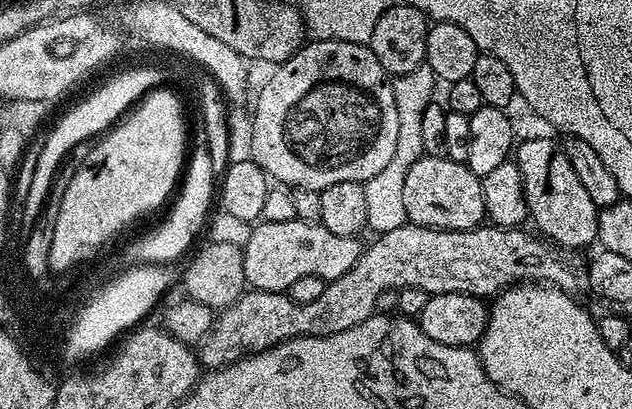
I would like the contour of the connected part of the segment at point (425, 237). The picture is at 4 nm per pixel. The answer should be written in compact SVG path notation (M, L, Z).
M408 223L394 231L378 234L374 238L375 242L360 252L357 263L353 263L353 267L349 267L345 275L324 284L321 296L313 299L313 303L297 303L286 292L274 293L248 288L229 307L218 310L210 331L197 346L200 366L207 371L223 369L243 357L250 357L253 353L260 353L263 349L270 349L271 346L294 337L324 337L344 333L372 317L376 312L375 304L383 292L398 291L405 287L421 287L421 291L428 295L457 292L482 299L494 298L512 285L524 283L546 283L557 289L574 290L574 275L559 262L544 240L534 232L526 233L525 230L523 227L503 229L500 225L490 223L484 223L478 229L430 229L424 225Z

